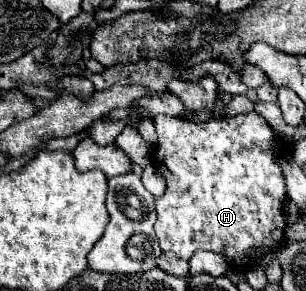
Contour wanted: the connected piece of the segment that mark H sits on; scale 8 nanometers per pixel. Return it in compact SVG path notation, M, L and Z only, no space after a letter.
M256 111L252 113L244 113L244 115L234 115L234 117L220 117L220 119L208 119L204 123L192 123L188 119L182 119L182 117L170 117L170 115L156 115L154 117L154 125L156 125L156 131L158 131L158 145L154 149L154 165L156 169L162 173L162 177L166 179L166 193L156 199L156 213L158 213L158 221L154 225L154 231L156 231L156 237L160 241L160 249L162 251L172 251L176 253L180 259L190 259L194 255L194 251L202 249L202 251L214 251L214 253L220 253L228 263L230 267L234 269L244 269L248 267L248 263L252 261L252 257L248 257L248 253L256 253L260 251L262 247L268 247L268 249L276 249L278 245L282 245L282 239L284 239L284 227L286 227L286 219L284 219L284 213L282 213L282 207L284 207L284 199L286 199L286 183L284 183L284 175L280 171L280 165L278 165L278 157L286 153L286 145L278 143L276 137L274 137L274 131L272 127L268 125L268 121L264 117L260 117Z

